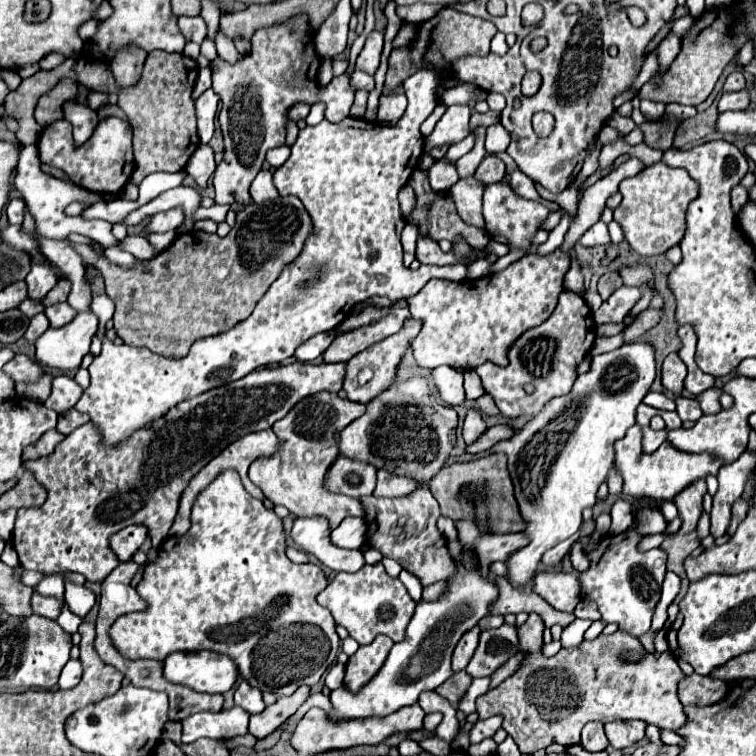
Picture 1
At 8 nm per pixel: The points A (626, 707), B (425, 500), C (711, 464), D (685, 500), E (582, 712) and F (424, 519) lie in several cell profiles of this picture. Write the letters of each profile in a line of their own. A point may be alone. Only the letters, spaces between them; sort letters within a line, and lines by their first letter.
A E
B F
C
D

